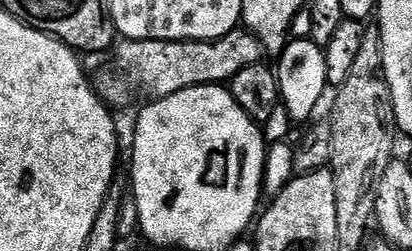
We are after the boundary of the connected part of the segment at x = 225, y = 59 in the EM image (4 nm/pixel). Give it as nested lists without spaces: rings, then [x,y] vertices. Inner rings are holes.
[[[242,27],[234,29],[232,33],[216,41],[129,41],[123,39],[114,46],[114,53],[115,61],[120,65],[118,68],[136,86],[139,84],[151,99],[168,97],[177,91],[185,91],[189,87],[198,85],[218,85],[230,82],[231,78],[237,75],[237,71],[258,65],[265,57],[265,50],[260,41]]]

